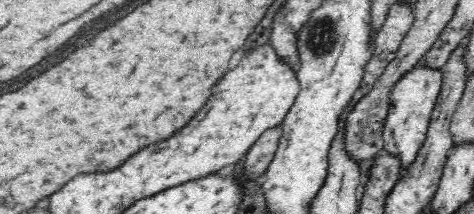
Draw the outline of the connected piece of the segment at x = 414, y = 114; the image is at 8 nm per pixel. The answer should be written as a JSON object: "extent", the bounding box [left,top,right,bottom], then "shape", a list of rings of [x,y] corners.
{"extent":[384,60,442,168],"shape":[[[419,60],[411,70],[401,75],[390,89],[387,119],[384,124],[384,150],[397,155],[406,168],[415,161],[419,149],[425,142],[430,127],[432,111],[442,87],[442,71],[433,68],[425,60]]]}

